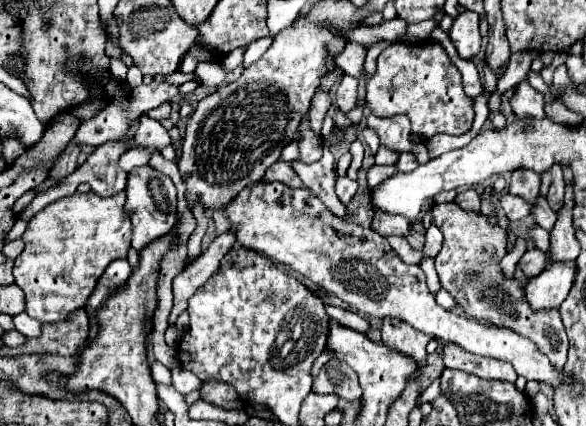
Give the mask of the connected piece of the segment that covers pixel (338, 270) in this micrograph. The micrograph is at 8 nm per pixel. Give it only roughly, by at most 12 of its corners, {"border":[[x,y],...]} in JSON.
{"border":[[306,188],[224,212],[244,248],[366,318],[404,320],[554,388],[528,338],[438,306],[418,264]]}

